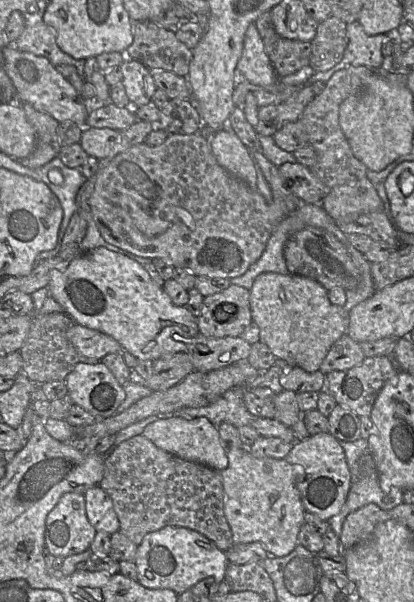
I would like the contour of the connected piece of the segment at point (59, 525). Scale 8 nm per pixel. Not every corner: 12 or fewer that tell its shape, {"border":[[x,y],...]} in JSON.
{"border":[[64,494],[46,519],[56,557],[90,549],[84,495]]}

